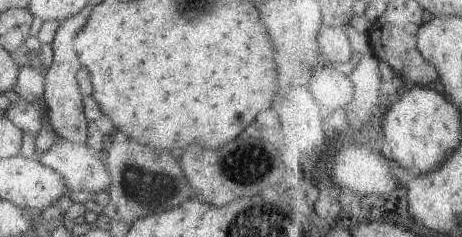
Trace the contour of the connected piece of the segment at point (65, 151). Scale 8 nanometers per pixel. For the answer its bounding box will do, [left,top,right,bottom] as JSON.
[36,138,112,192]

